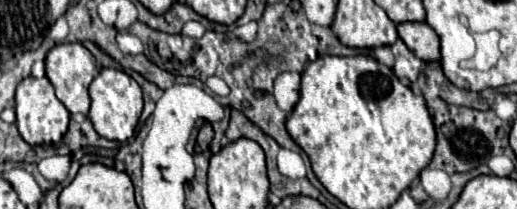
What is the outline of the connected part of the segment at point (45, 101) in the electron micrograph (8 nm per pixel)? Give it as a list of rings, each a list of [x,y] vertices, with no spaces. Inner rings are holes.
[[[24,78],[16,88],[16,126],[20,136],[28,144],[58,144],[68,130],[70,114],[64,104],[56,98],[54,86],[48,78]]]

